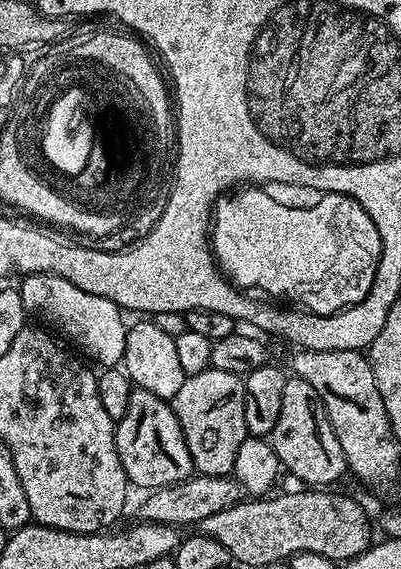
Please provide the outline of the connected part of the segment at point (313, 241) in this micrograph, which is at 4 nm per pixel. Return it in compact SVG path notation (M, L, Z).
M242 186L219 196L214 203L212 227L208 235L214 259L226 279L242 290L259 288L270 298L287 296L290 299L287 301L297 302L303 309L318 316L331 316L343 308L359 304L376 278L382 253L380 230L376 230L376 222L368 218L364 206L350 196L333 192L318 198L311 208L289 208L273 200L266 192L269 191L258 186Z

